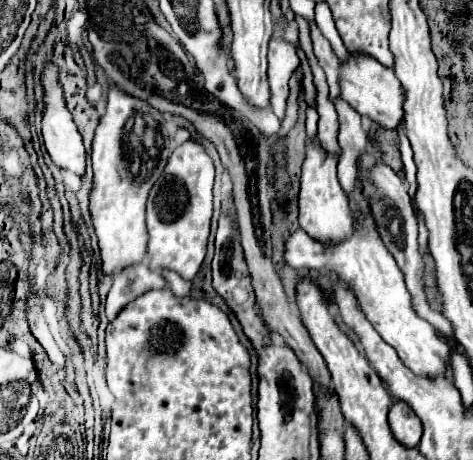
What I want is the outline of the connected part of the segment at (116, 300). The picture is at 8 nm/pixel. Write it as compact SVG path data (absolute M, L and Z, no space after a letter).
M146 263L130 267L128 273L124 271L124 275L120 273L118 279L114 279L112 289L106 297L106 317L108 317L108 321L112 321L136 297L140 297L148 291L154 291L154 289L166 289L166 287L168 287L166 279L152 275L152 271L146 267Z

